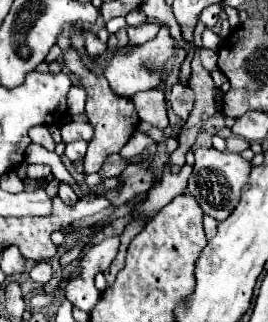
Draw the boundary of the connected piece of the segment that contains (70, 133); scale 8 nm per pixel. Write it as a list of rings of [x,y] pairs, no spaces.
[[[76,121],[66,123],[66,125],[60,127],[60,131],[62,131],[62,141],[64,141],[64,143],[70,143],[70,141],[74,141],[74,139],[90,141],[90,139],[92,139],[92,133],[94,133],[92,125],[90,125],[90,123],[82,123],[82,121],[80,121],[80,123],[76,123]]]

